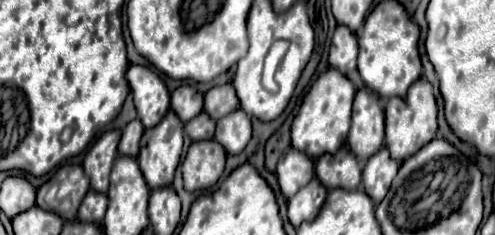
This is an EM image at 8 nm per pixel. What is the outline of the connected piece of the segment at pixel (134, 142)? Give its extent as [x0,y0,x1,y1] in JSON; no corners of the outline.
[118,119,144,157]

